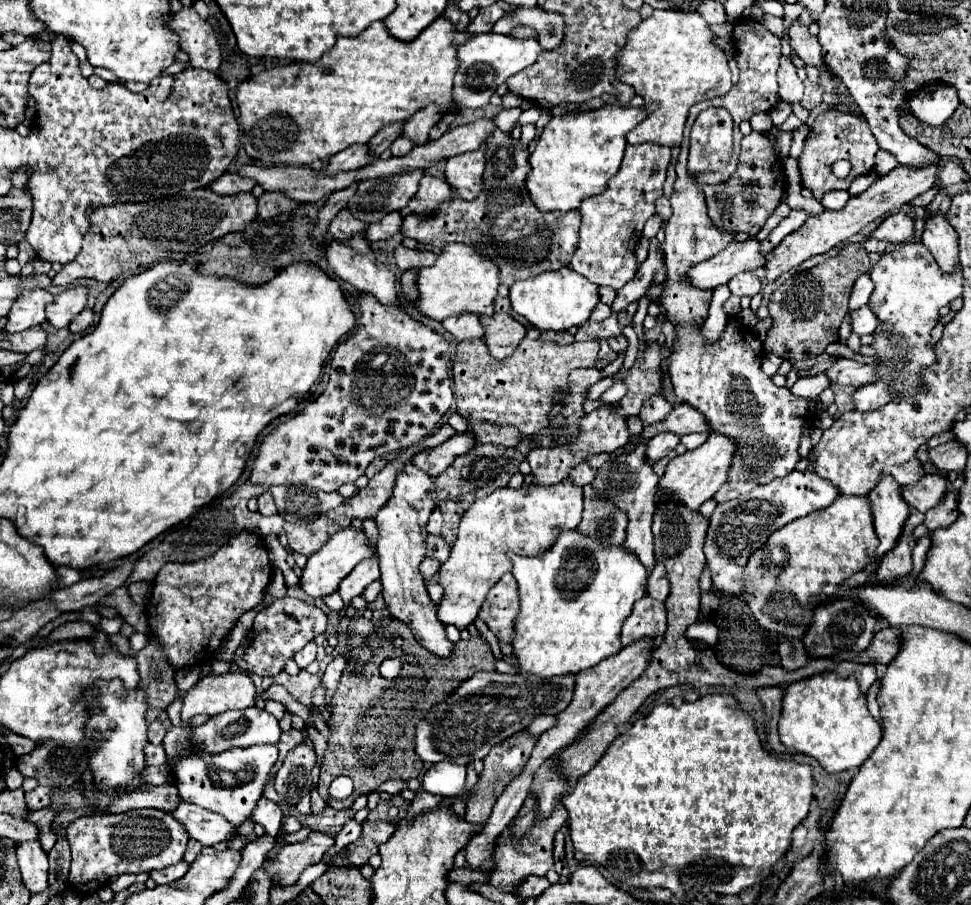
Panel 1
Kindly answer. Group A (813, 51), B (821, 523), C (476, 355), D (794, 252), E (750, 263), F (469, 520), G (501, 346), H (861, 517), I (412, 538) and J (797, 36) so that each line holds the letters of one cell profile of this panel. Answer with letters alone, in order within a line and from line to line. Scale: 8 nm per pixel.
A J
B H
C
D
E
F
G
I

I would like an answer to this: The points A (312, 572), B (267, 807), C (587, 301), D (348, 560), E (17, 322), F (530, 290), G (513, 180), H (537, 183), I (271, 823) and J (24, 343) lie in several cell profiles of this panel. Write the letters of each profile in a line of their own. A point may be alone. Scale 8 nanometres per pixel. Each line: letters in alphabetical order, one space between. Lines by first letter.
A D
B I
C F
E
G
H
J

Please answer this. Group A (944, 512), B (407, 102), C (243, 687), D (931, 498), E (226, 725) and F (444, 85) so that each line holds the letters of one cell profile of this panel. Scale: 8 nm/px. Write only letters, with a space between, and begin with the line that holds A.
A
B F
C
D
E

